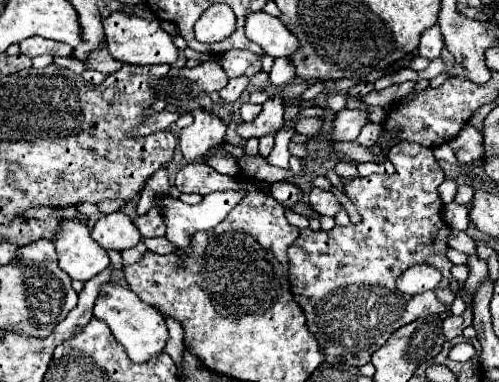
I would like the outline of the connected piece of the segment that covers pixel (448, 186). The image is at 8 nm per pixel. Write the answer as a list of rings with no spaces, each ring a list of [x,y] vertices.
[[[446,179],[446,181],[440,185],[438,195],[440,195],[440,199],[442,199],[444,203],[452,203],[452,201],[454,201],[454,195],[456,195],[456,183]]]

